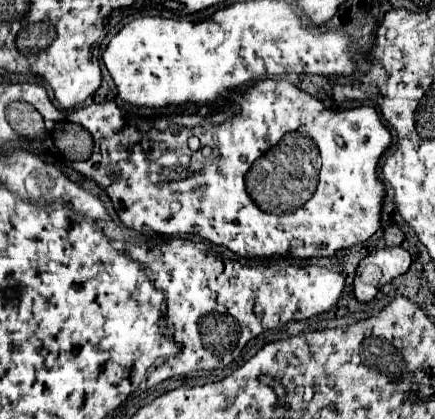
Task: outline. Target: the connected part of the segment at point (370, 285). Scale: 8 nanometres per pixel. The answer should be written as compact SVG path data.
M399 246L383 248L367 254L357 266L355 288L353 288L355 298L359 302L373 300L381 286L405 274L409 266L411 266L411 254Z

